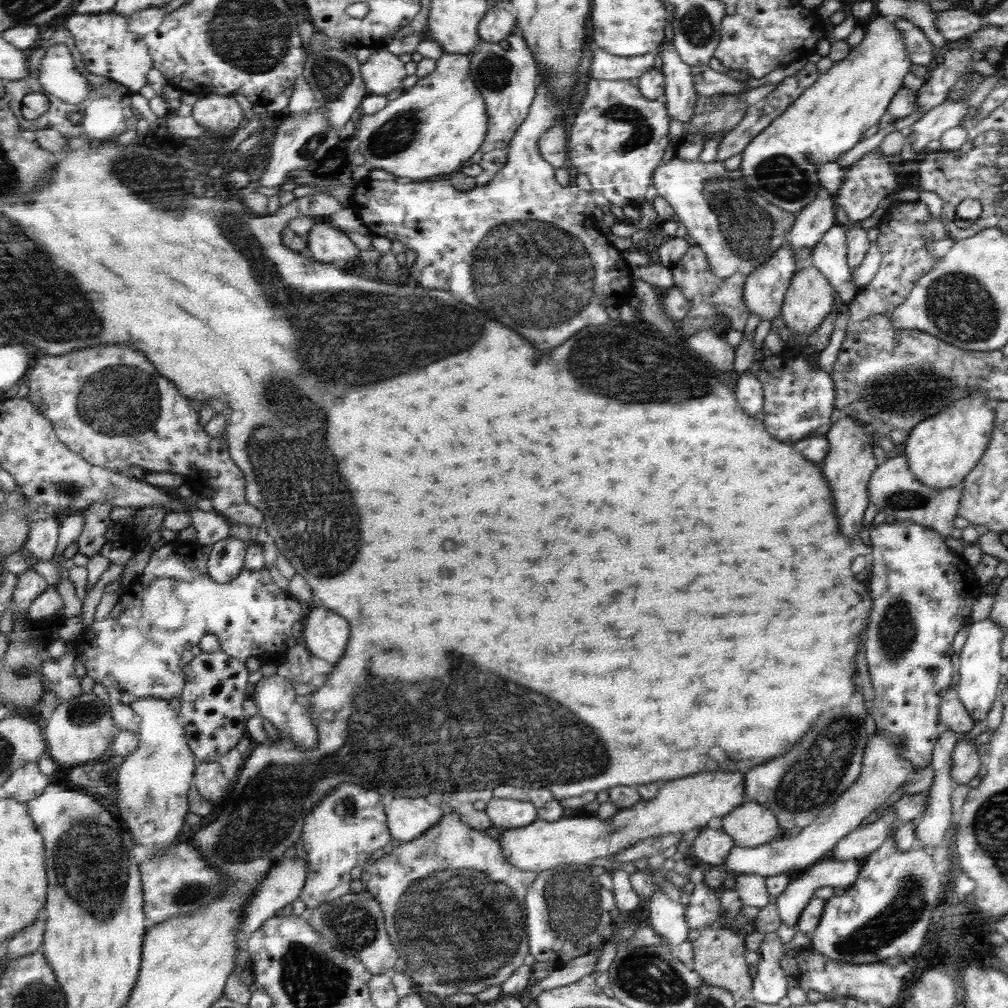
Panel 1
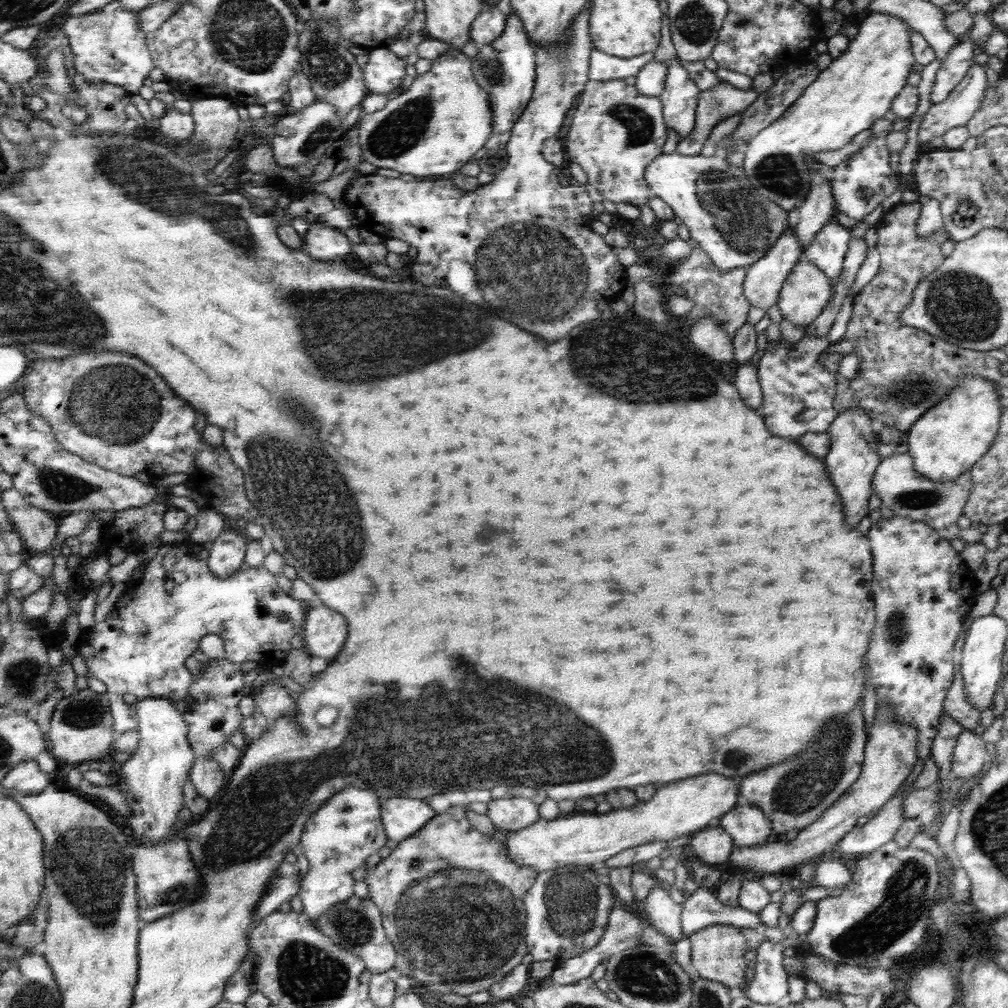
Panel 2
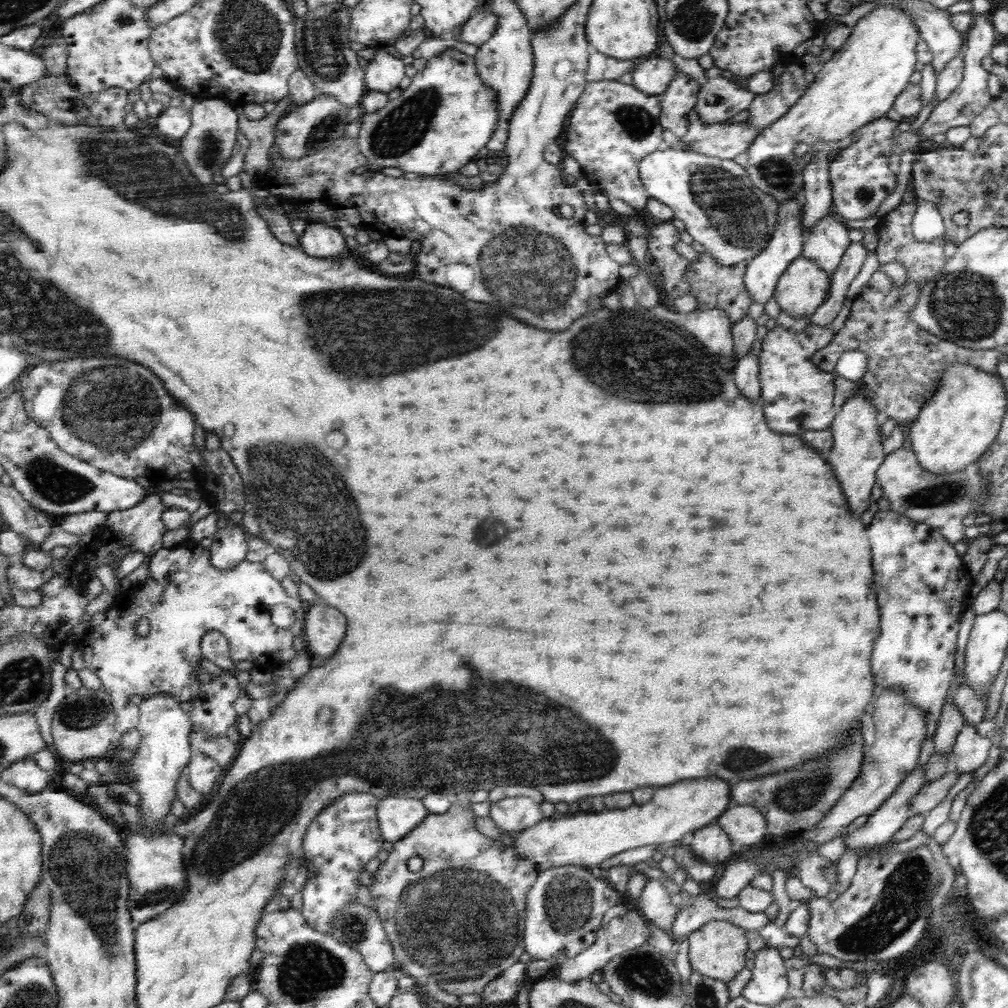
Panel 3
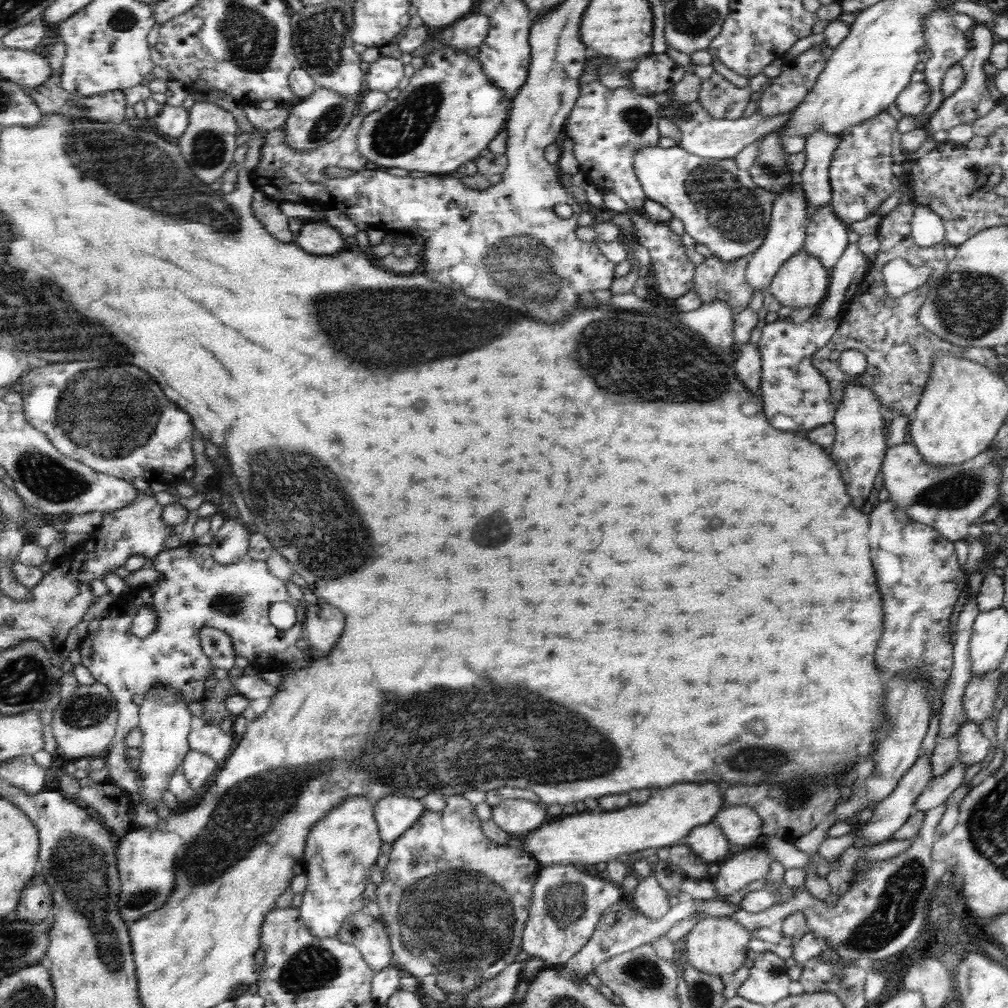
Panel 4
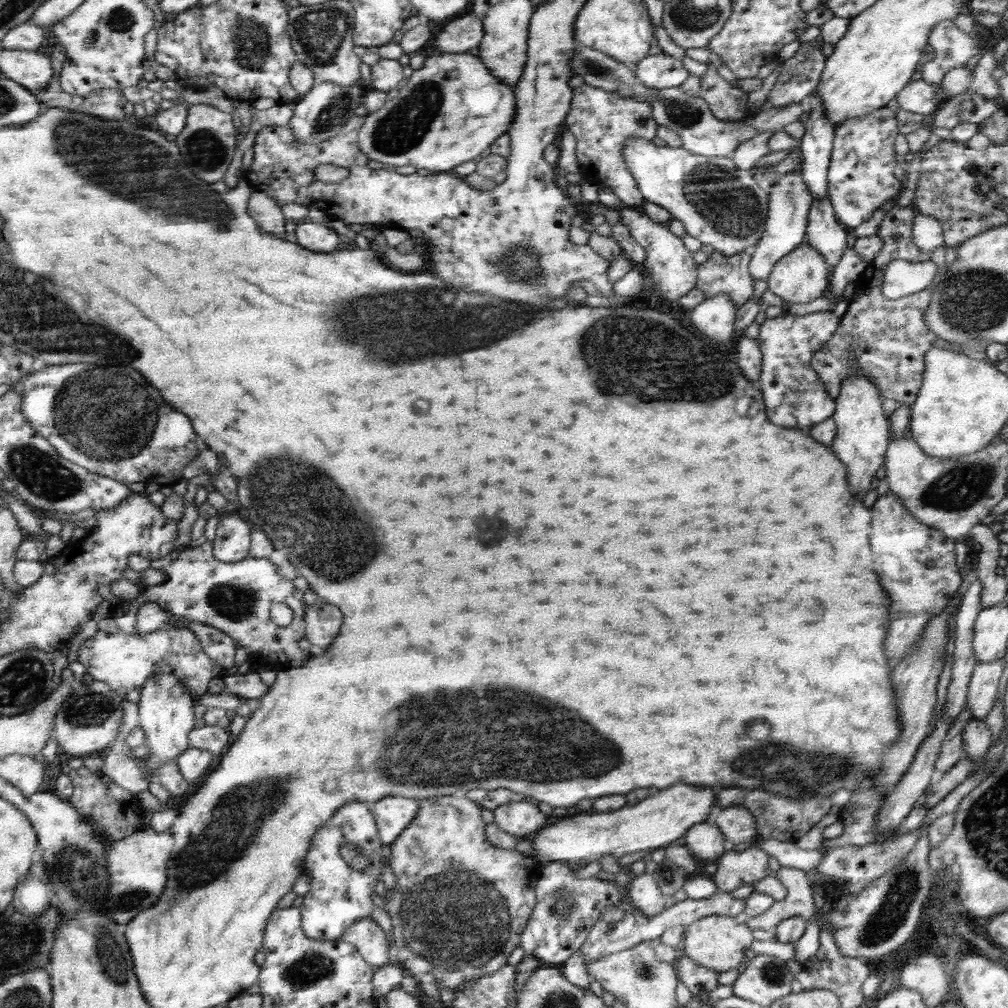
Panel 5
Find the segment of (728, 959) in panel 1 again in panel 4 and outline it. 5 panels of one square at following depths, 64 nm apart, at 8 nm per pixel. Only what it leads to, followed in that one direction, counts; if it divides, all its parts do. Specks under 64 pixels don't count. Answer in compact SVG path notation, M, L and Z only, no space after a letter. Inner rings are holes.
M701 918L687 932L683 940L685 940L685 962L689 962L695 970L701 970L711 976L719 976L721 980L729 980L737 968L749 964L745 952L749 950L751 934L747 928L743 928L731 918Z

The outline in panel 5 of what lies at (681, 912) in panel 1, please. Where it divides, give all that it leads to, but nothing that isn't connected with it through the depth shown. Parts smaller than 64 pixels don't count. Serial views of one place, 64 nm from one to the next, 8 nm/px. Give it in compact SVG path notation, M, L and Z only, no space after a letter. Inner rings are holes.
M645 872L645 874L639 874L631 880L629 884L629 900L635 908L639 908L641 914L653 918L653 916L659 916L665 908L665 896L659 892L651 872Z

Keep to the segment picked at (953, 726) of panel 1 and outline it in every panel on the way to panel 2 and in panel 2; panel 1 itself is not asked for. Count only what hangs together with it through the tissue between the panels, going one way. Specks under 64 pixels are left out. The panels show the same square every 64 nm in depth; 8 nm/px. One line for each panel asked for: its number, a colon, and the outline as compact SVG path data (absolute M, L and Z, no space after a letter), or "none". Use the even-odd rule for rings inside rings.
2: M955 672L953 676L953 684L947 690L945 702L943 702L943 716L953 718L961 730L975 730L975 726L979 726L979 710L973 708L973 704L969 704L965 690L963 690L963 682L961 682L961 672Z

